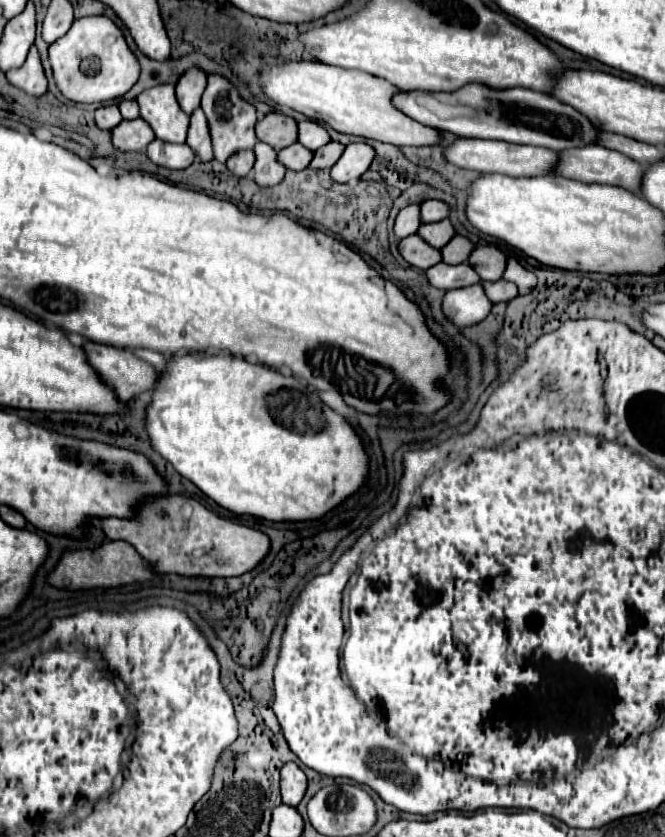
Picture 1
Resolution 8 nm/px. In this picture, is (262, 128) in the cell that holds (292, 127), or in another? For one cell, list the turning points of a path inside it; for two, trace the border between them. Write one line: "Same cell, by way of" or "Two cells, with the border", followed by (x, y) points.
Same cell, by way of (277, 131)

